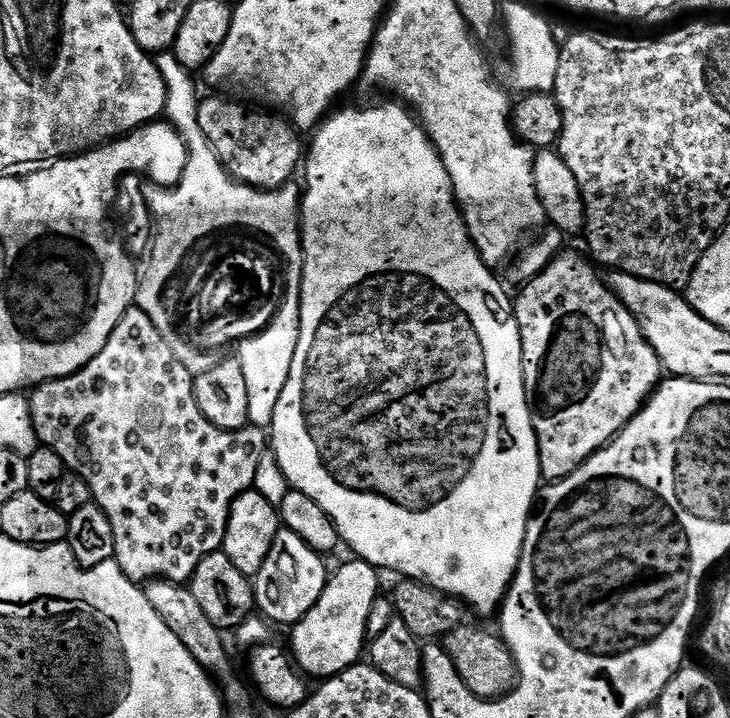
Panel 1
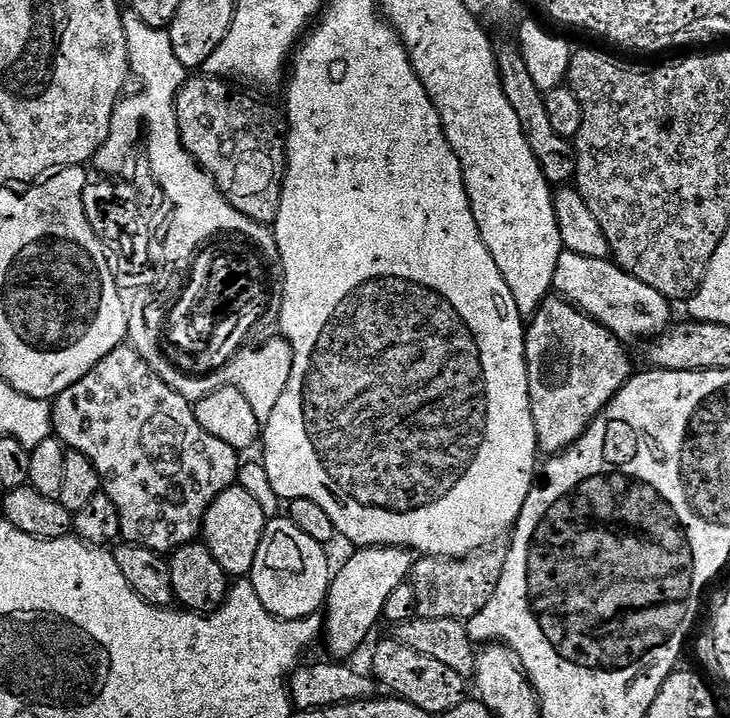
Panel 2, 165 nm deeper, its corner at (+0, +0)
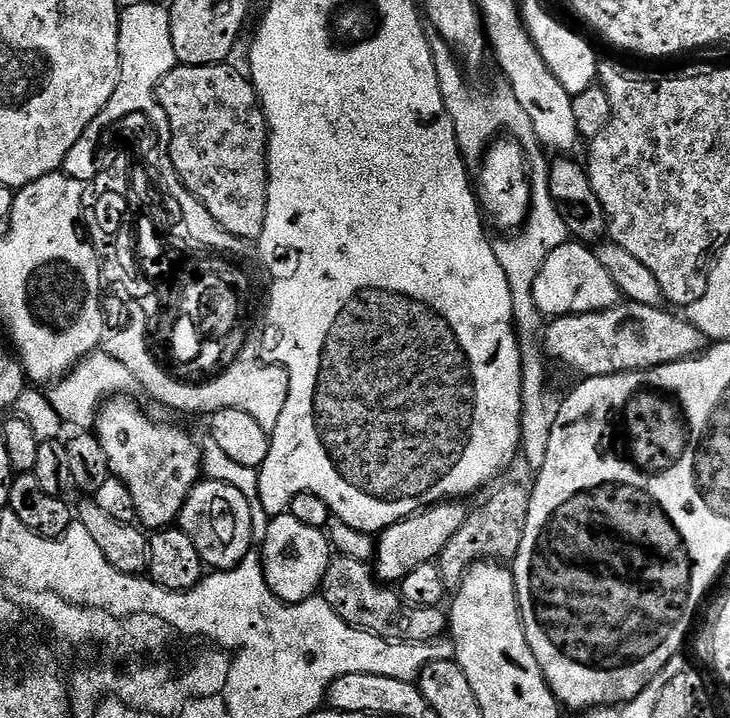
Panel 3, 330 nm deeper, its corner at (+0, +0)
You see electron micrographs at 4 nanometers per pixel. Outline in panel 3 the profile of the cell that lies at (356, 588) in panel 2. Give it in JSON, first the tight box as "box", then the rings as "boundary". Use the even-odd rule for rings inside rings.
{"box":[374,502,469,586],"boundary":[[[460,502],[434,504],[430,508],[417,511],[414,516],[397,520],[395,524],[391,524],[389,528],[385,528],[383,532],[379,533],[377,540],[380,541],[376,544],[376,564],[374,563],[377,577],[385,585],[396,586],[406,578],[406,574],[410,574],[410,570],[414,570],[414,566],[433,563],[439,557],[440,551],[446,546],[446,542],[450,542],[450,538],[454,538],[454,534],[458,534],[458,530],[462,530],[469,514],[469,509],[463,508],[462,505],[463,503]]]}

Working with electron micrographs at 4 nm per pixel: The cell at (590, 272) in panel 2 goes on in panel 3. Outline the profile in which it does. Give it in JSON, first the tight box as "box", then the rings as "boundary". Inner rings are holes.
{"box":[534,242,621,318],"boundary":[[[579,242],[558,246],[558,250],[542,262],[538,278],[534,278],[534,306],[538,306],[545,318],[601,312],[621,303],[621,300],[618,286],[614,278],[610,278],[606,266],[598,262],[595,251],[589,245]]]}

